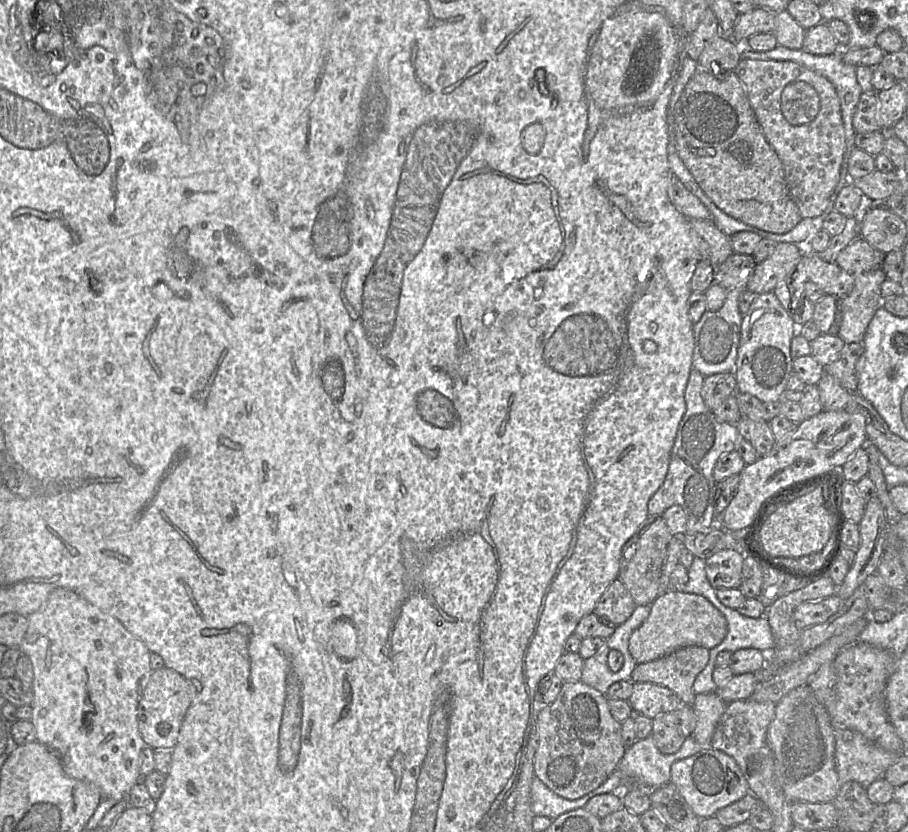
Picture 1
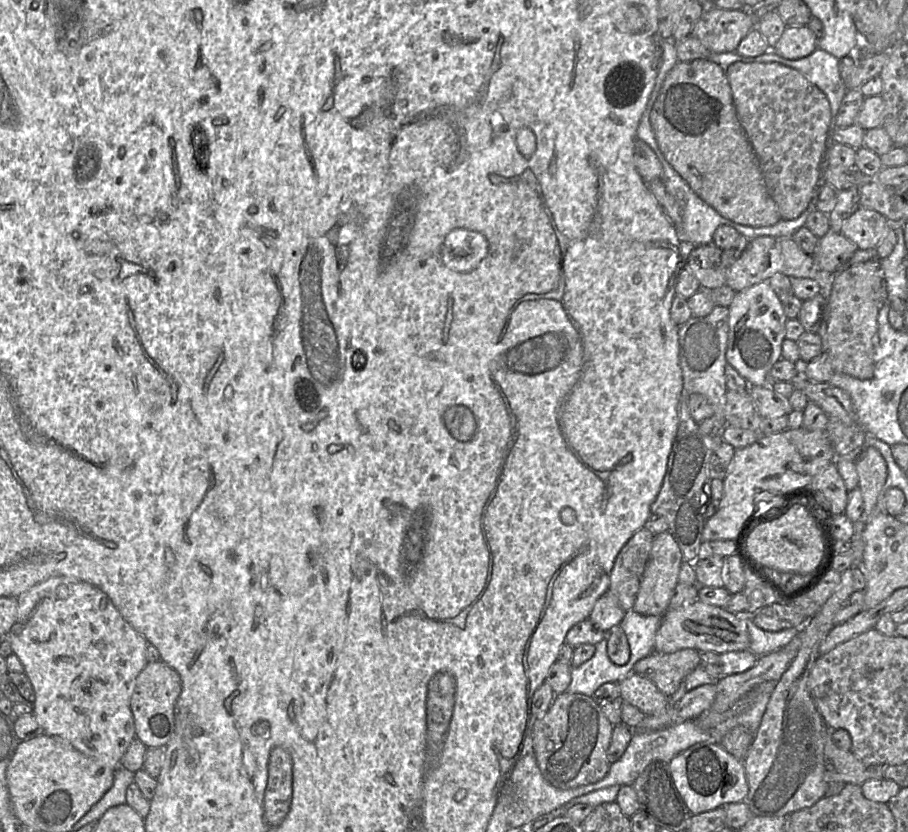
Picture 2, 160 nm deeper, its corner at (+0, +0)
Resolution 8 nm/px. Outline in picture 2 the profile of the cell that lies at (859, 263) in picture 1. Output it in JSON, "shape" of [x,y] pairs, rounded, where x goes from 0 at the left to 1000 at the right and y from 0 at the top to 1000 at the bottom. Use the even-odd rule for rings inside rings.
{"shape":[[[914,276],[902,286],[894,308],[906,326],[920,326],[933,315],[944,299],[945,297],[926,280]]]}

